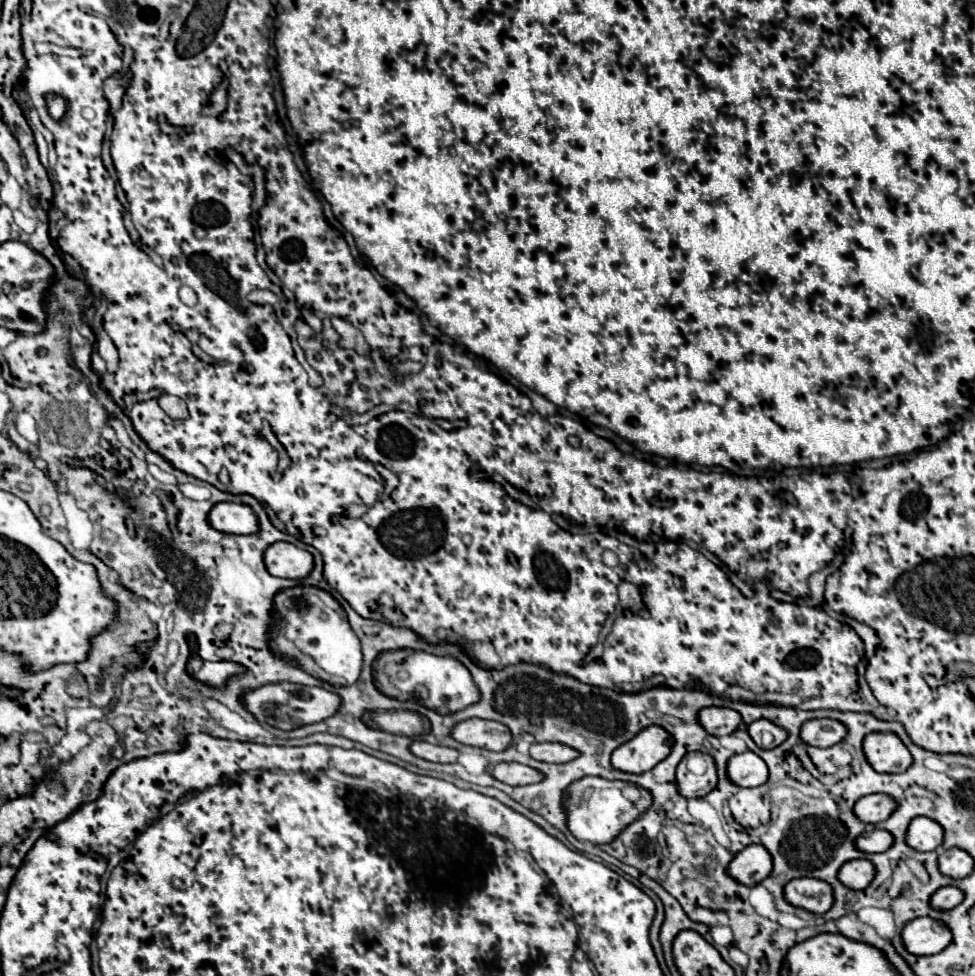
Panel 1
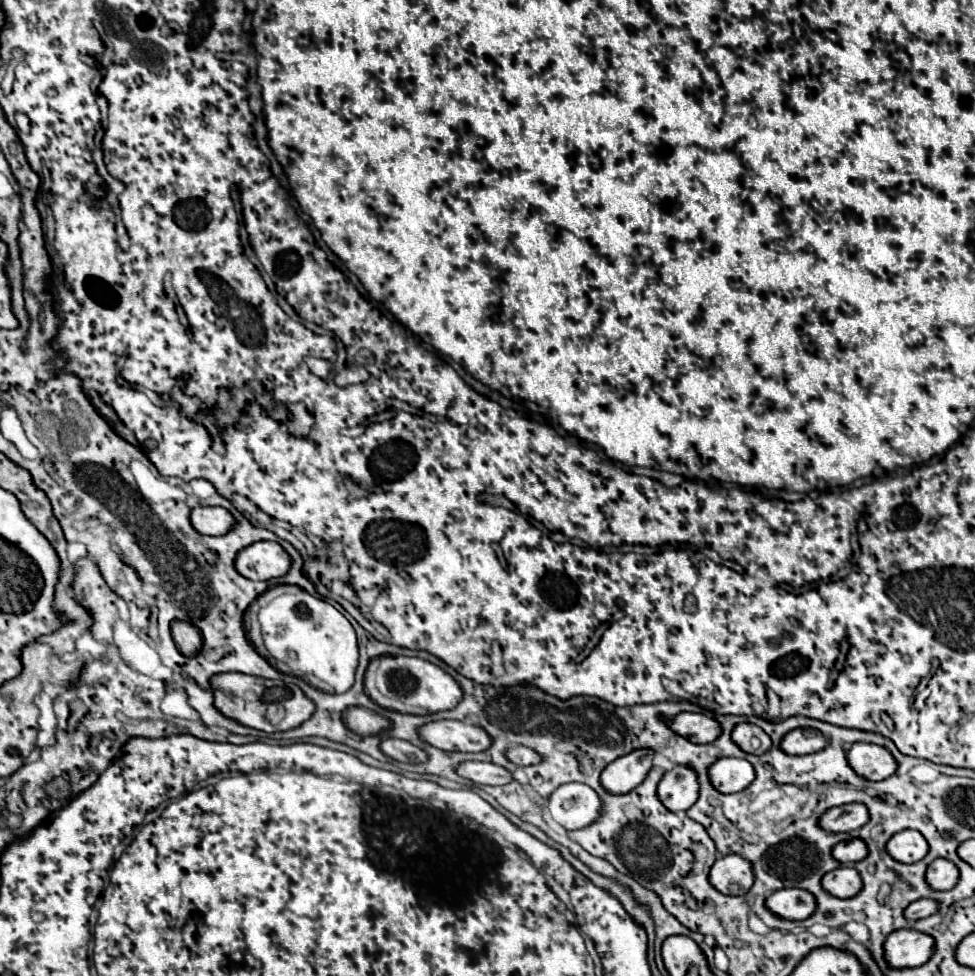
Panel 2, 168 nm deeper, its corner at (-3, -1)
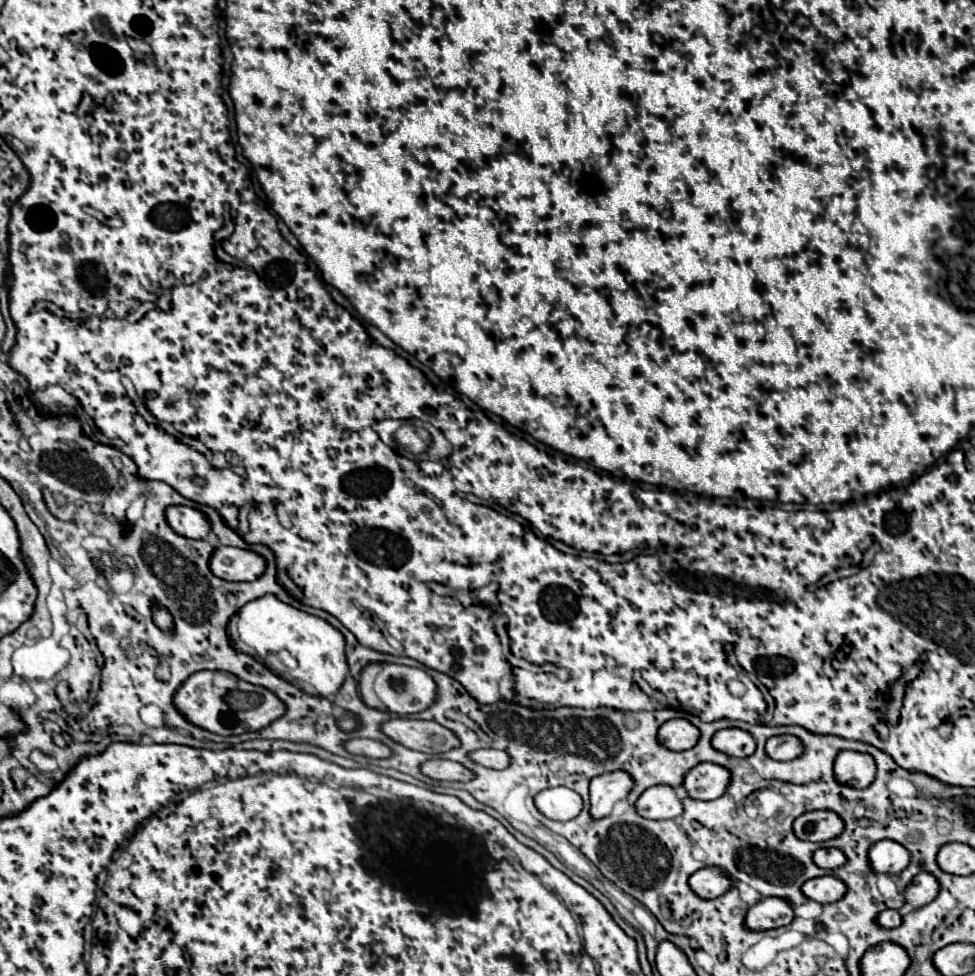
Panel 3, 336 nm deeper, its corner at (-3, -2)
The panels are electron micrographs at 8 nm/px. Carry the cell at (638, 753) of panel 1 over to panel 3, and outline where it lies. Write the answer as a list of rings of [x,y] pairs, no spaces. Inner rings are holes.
[[[613,771],[591,779],[589,783],[589,801],[591,801],[591,817],[601,819],[607,817],[613,805],[627,797],[633,787],[633,779],[625,771]]]

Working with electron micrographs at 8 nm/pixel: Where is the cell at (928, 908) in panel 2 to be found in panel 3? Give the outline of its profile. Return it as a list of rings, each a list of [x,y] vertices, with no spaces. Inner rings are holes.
[[[885,909],[877,915],[877,925],[879,927],[885,927],[885,929],[891,929],[891,927],[899,927],[901,925],[901,915],[895,911],[895,909]]]

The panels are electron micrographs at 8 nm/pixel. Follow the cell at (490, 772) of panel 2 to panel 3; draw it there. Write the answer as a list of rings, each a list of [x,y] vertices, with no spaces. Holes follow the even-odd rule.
[[[429,759],[425,763],[421,763],[421,773],[429,779],[437,779],[437,781],[467,781],[471,779],[471,771],[465,769],[459,763],[453,761],[445,761],[445,759]]]

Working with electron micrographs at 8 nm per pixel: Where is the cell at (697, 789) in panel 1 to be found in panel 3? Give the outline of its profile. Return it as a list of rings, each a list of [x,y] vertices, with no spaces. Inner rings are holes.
[[[655,785],[639,795],[635,809],[645,819],[675,819],[683,813],[681,801],[669,785]]]

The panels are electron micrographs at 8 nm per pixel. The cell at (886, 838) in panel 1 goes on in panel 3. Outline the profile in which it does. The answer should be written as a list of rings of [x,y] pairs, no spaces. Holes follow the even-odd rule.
[[[819,849],[813,855],[813,863],[823,869],[837,869],[847,863],[847,857],[839,849]]]

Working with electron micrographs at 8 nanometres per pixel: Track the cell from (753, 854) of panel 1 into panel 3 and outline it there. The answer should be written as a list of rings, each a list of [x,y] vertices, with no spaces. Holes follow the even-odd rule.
[[[717,867],[699,869],[689,877],[691,891],[695,895],[699,895],[701,899],[715,899],[715,897],[723,895],[731,885],[733,885],[733,881],[725,875],[721,875],[721,871]]]

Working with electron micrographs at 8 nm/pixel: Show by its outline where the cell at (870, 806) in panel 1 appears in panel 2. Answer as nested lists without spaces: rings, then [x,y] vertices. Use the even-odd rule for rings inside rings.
[[[851,802],[851,804],[843,804],[827,810],[819,822],[829,832],[848,832],[852,838],[857,838],[859,828],[867,824],[867,818],[869,818],[867,806],[859,802]]]

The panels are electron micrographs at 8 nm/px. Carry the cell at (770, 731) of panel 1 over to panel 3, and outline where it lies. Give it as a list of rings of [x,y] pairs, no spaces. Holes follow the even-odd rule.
[[[723,729],[717,731],[711,739],[711,745],[731,757],[749,757],[755,751],[755,739],[741,729]]]

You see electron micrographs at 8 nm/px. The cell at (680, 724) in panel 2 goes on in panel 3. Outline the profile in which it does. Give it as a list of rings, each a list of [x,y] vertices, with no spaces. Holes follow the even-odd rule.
[[[671,719],[659,727],[659,743],[671,751],[691,749],[699,741],[699,731],[685,719]]]

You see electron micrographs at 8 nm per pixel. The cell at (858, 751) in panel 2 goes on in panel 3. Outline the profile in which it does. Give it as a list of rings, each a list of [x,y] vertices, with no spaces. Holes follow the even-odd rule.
[[[841,751],[835,759],[835,779],[855,789],[869,787],[875,779],[873,757],[857,751]]]

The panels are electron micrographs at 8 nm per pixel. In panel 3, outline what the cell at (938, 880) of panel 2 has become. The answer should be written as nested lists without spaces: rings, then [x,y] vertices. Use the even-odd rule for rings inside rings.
[[[919,873],[913,877],[913,881],[905,889],[905,903],[913,905],[915,909],[931,903],[939,893],[939,883],[931,873]]]

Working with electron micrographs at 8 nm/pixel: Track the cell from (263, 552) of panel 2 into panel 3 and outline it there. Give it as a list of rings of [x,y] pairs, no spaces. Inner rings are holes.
[[[217,547],[211,553],[211,573],[223,581],[253,581],[265,571],[265,559],[237,547]]]

